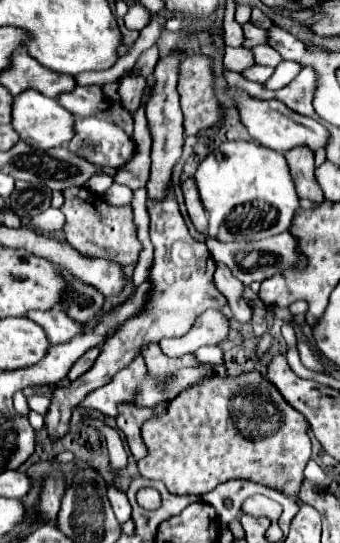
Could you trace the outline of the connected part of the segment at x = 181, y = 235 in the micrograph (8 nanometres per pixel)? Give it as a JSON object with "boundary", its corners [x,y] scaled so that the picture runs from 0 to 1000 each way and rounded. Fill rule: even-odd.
{"boundary":[[[506,348],[476,374],[435,374],[435,392],[441,440],[453,451],[453,484],[441,499],[441,517],[453,529],[441,536],[441,558],[424,573],[394,580],[306,628],[300,650],[265,683],[253,683],[206,709],[176,709],[153,720],[153,738],[141,761],[129,764],[129,786],[153,808],[188,805],[200,797],[206,764],[224,746],[235,746],[259,724],[312,709],[353,680],[394,665],[394,654],[406,654],[406,643],[418,643],[418,635],[471,632],[482,621],[535,621],[541,613],[553,613],[588,576],[600,576],[606,569],[653,569],[665,562],[665,547],[635,532],[624,517],[624,503],[635,492],[629,477],[618,473],[606,451],[559,433],[524,389]]]}

